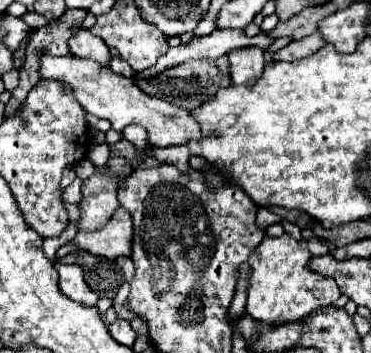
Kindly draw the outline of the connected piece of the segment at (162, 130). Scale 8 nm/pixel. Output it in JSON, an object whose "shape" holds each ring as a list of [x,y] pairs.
{"shape":[[[42,56],[40,76],[50,80],[62,80],[66,86],[74,90],[76,100],[86,108],[86,112],[110,120],[116,132],[122,132],[130,124],[142,126],[148,132],[150,146],[156,148],[180,146],[180,144],[188,144],[190,140],[202,138],[202,128],[188,110],[178,108],[166,100],[148,96],[134,84],[132,78],[118,76],[110,68],[98,68],[92,60],[78,60],[76,56],[68,56],[68,58]]]}

